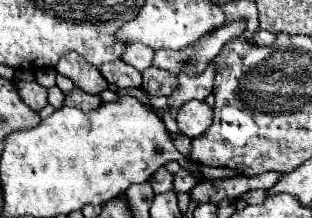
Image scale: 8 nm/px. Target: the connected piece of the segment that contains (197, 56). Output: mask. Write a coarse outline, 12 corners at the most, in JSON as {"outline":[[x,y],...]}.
{"outline":[[240,19],[206,33],[194,47],[160,49],[154,67],[172,75],[198,75],[224,43],[240,37]]}

